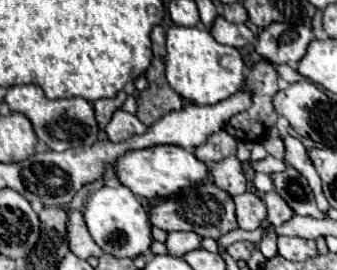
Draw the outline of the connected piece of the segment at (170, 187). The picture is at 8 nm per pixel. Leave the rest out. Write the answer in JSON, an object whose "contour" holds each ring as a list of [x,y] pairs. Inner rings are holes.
{"contour":[[[156,145],[148,149],[130,149],[116,161],[116,175],[122,185],[126,185],[134,195],[154,199],[179,193],[184,187],[197,185],[206,177],[208,167],[176,145]]]}

